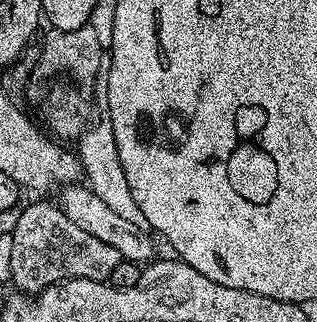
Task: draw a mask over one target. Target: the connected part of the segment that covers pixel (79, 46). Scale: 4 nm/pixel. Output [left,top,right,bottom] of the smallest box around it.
[30,24,104,142]

